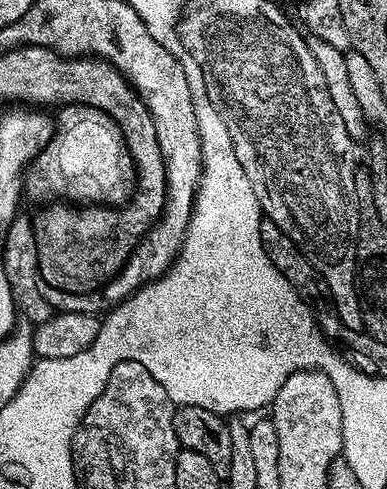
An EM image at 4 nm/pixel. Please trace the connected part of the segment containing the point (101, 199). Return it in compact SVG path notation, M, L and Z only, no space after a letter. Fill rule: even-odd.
M71 104L55 115L50 141L27 167L24 194L40 203L70 201L83 205L122 206L134 192L137 168L118 120L104 108Z

